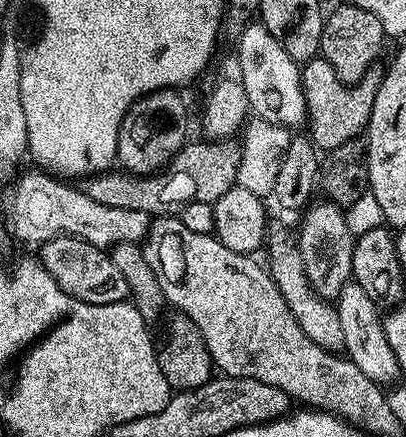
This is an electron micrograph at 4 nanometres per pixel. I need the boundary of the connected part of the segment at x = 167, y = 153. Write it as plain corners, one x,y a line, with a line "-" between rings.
157,89
141,97
130,107
119,127
116,164
122,170
138,175
156,173
172,162
186,144
189,133
189,113
185,101
176,89

